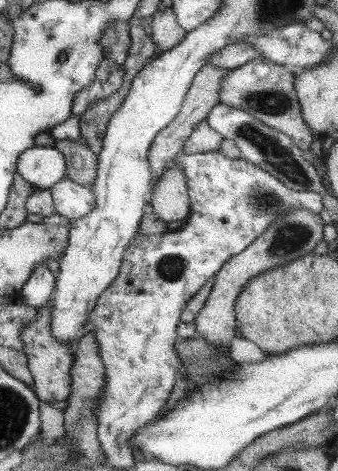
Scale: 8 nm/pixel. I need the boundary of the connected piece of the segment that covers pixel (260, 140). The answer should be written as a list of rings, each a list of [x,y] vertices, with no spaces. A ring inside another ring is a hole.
[[[220,102],[208,111],[205,121],[208,126],[222,136],[233,140],[239,148],[239,154],[246,162],[259,166],[264,172],[276,177],[286,188],[296,192],[317,192],[322,194],[322,183],[317,171],[309,162],[303,160],[301,151],[296,148],[289,136],[262,124],[247,112],[230,108]]]

